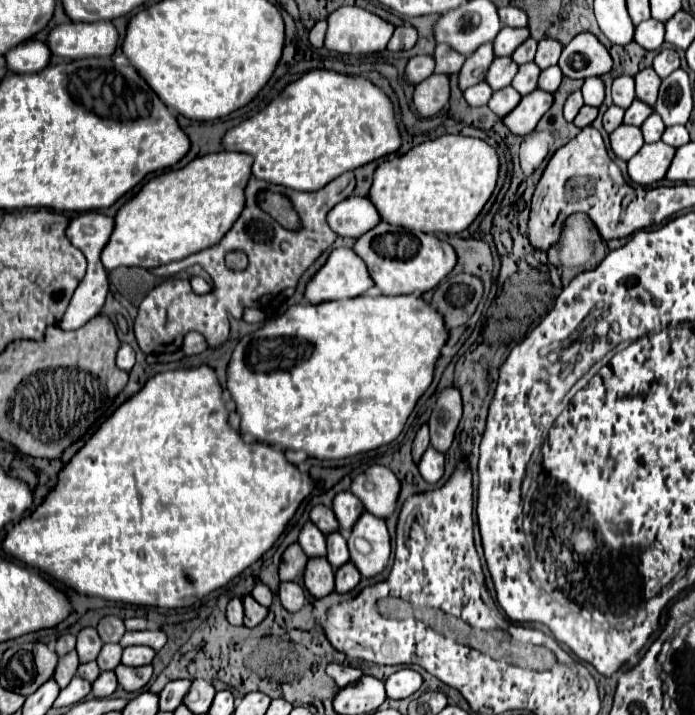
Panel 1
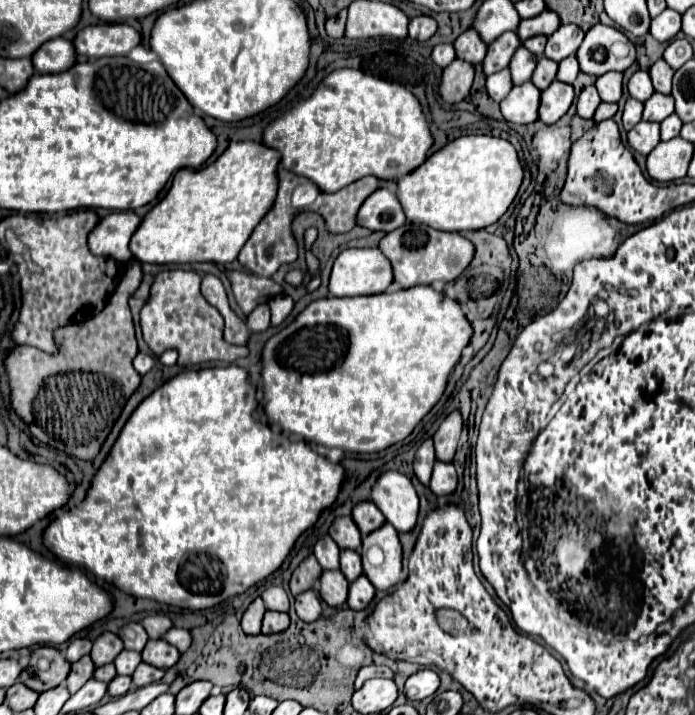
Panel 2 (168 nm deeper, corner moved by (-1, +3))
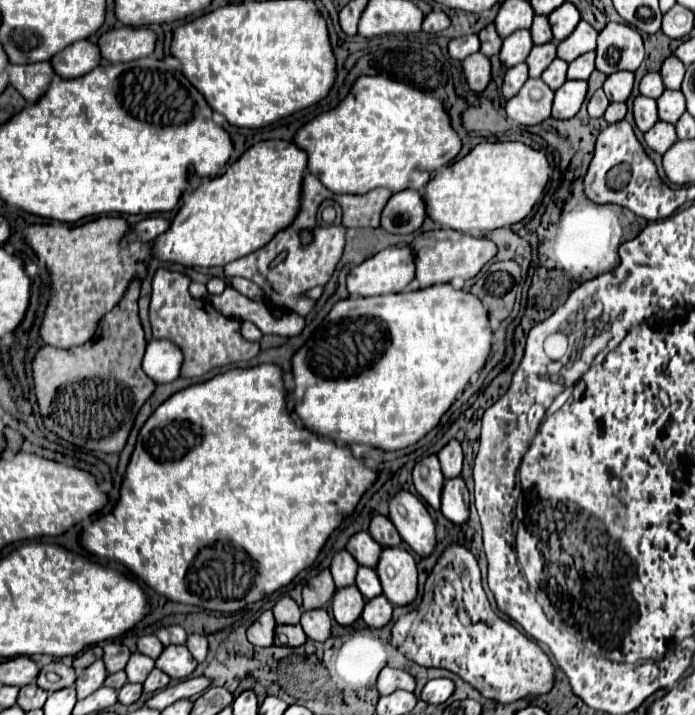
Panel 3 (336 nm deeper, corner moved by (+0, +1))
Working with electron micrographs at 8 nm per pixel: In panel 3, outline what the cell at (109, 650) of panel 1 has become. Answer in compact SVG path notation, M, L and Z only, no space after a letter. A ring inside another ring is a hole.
M135 652L131 654L127 666L125 666L125 672L127 672L127 680L129 682L145 682L145 678L149 676L149 672L155 668L155 660L141 654L141 652Z

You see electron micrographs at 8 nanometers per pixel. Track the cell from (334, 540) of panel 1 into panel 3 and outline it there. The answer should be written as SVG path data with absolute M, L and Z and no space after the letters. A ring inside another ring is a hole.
M359 566L359 570L357 570L357 578L355 578L355 586L357 586L359 592L365 596L365 600L369 600L371 596L381 594L379 578L375 576L375 570L373 570L373 568Z

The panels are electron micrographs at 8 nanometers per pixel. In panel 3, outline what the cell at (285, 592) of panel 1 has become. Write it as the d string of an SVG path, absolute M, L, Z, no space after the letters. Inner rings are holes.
M325 608L305 610L301 616L301 626L305 634L315 642L325 642L331 636L331 620Z

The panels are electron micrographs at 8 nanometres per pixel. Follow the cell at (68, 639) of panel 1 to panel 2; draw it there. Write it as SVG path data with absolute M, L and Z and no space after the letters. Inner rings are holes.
M74 638L74 640L68 644L66 658L68 658L70 662L78 662L80 656L90 654L90 650L92 650L92 640L86 640L86 638Z

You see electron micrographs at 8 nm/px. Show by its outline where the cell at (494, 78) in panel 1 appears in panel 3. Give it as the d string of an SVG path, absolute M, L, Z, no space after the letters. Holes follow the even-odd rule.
M555 42L543 44L543 46L533 46L529 52L525 64L529 68L529 78L539 78L541 72L555 60Z

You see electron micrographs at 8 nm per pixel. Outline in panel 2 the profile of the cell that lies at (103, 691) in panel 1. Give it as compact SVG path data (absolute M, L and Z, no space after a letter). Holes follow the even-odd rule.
M116 676L108 684L108 694L110 696L124 696L132 688L132 678L130 676Z

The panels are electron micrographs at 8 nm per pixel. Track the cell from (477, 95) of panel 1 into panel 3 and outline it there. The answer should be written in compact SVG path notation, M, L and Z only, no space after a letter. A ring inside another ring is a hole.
M517 64L517 66L509 68L509 70L505 72L505 78L503 78L501 96L503 96L505 100L513 98L513 96L519 92L519 88L525 84L527 78L529 78L529 76L527 76L527 64Z

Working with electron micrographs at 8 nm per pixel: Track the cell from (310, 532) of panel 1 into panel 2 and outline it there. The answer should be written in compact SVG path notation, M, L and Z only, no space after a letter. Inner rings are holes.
M324 536L314 546L314 556L318 558L324 570L338 570L340 566L340 548L330 536Z

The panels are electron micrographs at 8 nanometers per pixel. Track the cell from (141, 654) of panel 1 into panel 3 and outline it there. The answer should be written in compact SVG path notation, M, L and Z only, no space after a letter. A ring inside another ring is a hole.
M171 644L171 646L163 648L159 658L155 660L155 666L159 670L163 670L165 674L169 674L173 680L183 680L195 670L197 662L193 660L193 656L189 654L189 650L185 646Z

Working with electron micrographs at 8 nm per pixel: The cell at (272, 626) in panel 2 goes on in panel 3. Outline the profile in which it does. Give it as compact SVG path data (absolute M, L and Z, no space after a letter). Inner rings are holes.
M277 624L275 626L275 646L301 646L307 636L299 624Z

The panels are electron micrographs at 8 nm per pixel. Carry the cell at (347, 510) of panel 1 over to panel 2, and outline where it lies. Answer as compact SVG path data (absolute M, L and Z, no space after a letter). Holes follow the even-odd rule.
M360 502L358 506L354 506L352 518L354 518L356 526L360 528L362 536L368 534L368 532L372 532L372 530L378 530L386 522L384 514L376 508L374 502Z

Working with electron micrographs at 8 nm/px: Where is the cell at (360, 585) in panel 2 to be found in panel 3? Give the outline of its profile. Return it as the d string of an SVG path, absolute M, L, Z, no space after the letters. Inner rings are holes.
M379 594L365 602L361 618L365 620L365 624L369 628L381 628L391 620L391 612L393 612L393 606L389 604L389 600L383 594Z

